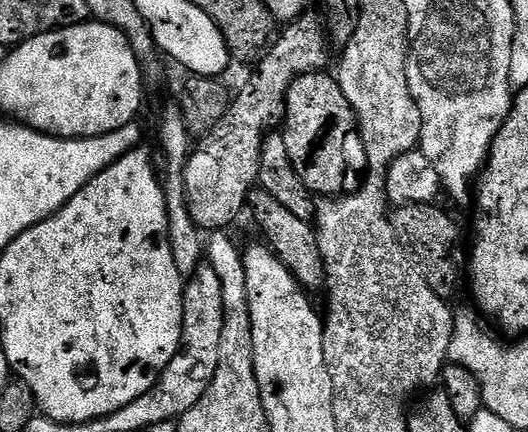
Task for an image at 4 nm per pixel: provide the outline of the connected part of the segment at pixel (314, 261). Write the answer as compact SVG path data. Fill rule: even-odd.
M255 189L250 192L248 200L249 214L254 214L258 227L262 230L265 242L282 264L294 274L294 279L307 292L321 292L326 285L326 270L324 269L324 257L320 253L320 241L317 230L309 222L300 220L283 206L272 194Z

